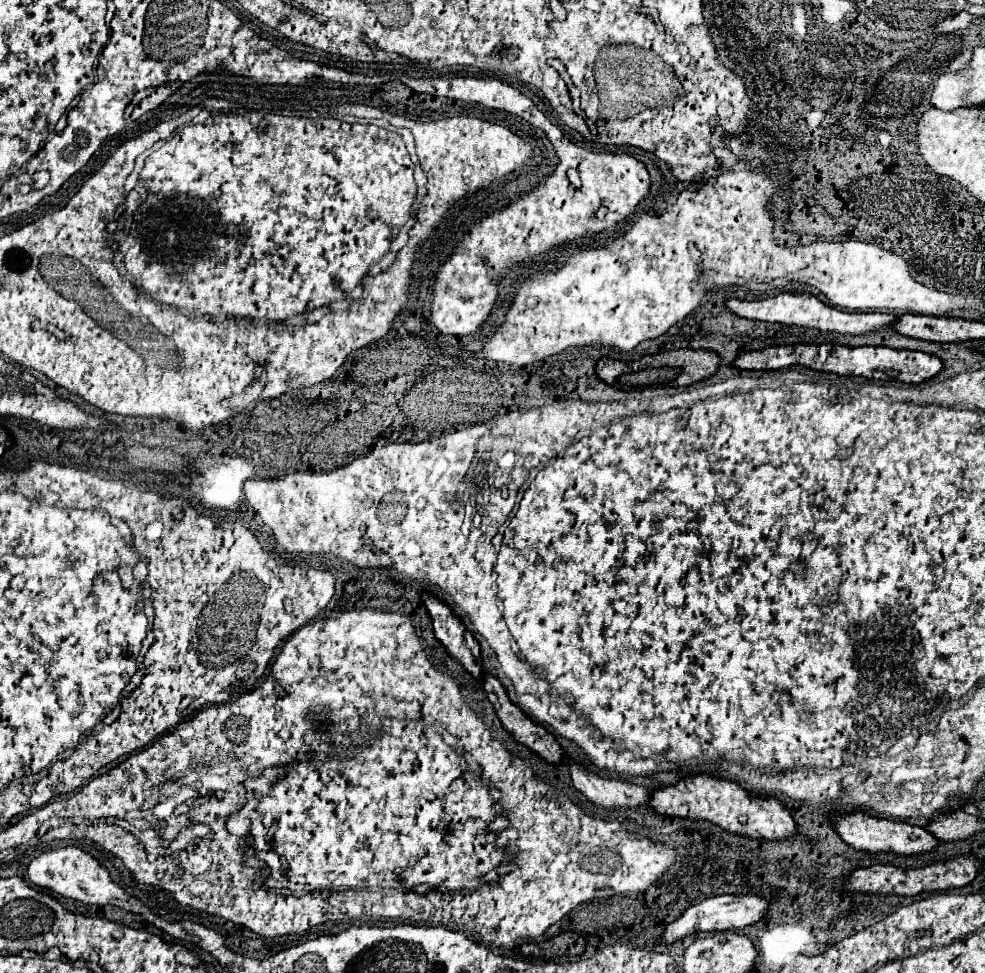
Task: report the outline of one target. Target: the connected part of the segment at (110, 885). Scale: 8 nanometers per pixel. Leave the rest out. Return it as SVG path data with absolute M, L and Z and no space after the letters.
M76 846L50 850L34 858L28 866L28 880L34 886L46 888L64 898L72 898L84 904L94 904L94 906L106 906L106 904L116 906L118 898L130 898L130 894L126 894L122 888L118 888L118 884L112 882L110 874L100 866L96 858L92 858L88 852L82 852Z

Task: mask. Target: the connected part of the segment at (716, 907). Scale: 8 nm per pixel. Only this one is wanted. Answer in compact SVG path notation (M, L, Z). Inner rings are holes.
M728 894L728 896L706 898L704 902L690 906L674 924L670 924L664 930L660 942L674 942L674 940L680 940L694 932L720 932L720 930L744 928L744 926L750 926L750 924L756 924L758 920L762 920L768 912L768 906L770 906L770 900L760 894Z

